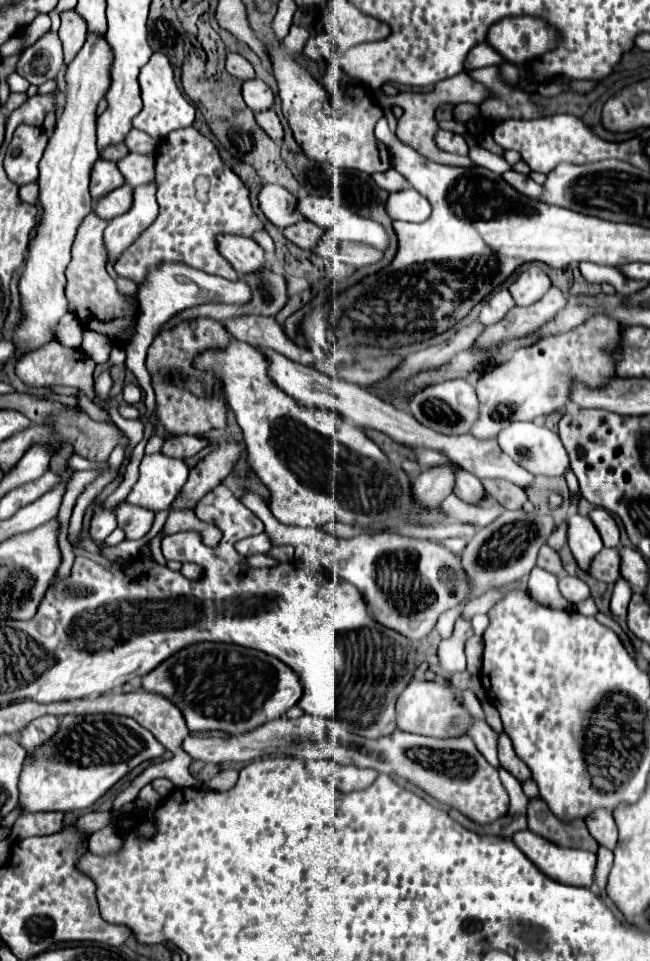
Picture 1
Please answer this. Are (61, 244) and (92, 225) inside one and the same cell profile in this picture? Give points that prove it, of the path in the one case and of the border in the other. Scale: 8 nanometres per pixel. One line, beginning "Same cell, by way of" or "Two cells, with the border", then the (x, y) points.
Two cells, with the border (70, 313), (69, 300), (65, 295), (67, 284), (66, 270), (72, 259), (72, 246), (82, 220), (89, 213), (94, 212)

